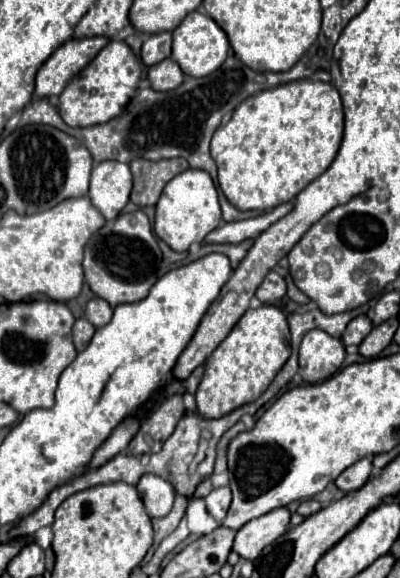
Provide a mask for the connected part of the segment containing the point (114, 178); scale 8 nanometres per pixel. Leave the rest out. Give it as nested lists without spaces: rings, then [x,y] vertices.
[[[102,161],[92,169],[88,197],[106,219],[118,217],[118,213],[128,203],[130,191],[132,191],[132,173],[126,163]]]

